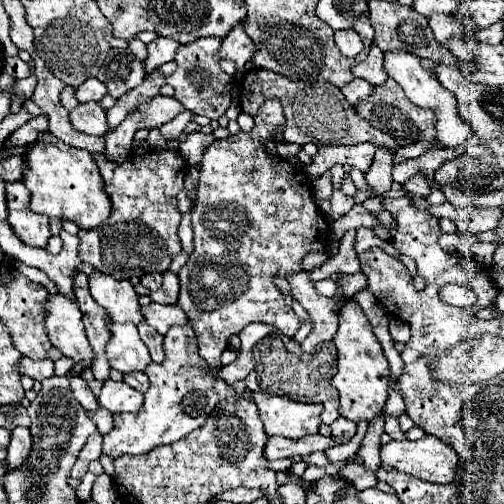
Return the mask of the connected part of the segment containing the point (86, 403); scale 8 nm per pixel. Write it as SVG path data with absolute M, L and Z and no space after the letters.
M75 376L70 380L70 389L75 396L75 400L85 408L85 410L97 410L99 404L97 400L91 400L91 390L89 390L88 383L81 378Z

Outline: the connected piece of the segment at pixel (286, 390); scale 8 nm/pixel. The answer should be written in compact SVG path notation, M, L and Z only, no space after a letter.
M275 332L261 338L253 346L253 358L259 376L259 388L263 392L275 396L287 396L297 402L327 402L339 398L339 392L329 382L331 376L335 374L335 364L337 364L337 348L333 342L319 342L307 354L293 338Z

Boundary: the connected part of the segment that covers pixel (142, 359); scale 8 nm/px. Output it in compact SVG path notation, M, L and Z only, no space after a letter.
M111 322L111 338L107 342L107 360L111 368L127 372L144 371L151 362L147 346L141 342L137 326Z

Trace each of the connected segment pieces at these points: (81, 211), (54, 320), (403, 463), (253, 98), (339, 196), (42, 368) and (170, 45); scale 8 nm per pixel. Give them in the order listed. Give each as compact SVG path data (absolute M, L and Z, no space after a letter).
M41 132L25 154L23 184L31 190L31 210L49 218L71 220L83 230L99 226L111 214L111 200L103 190L103 178L87 150L71 148L51 132Z
M51 294L47 300L47 334L55 348L61 350L63 356L71 358L75 364L83 364L83 368L91 368L95 352L87 342L81 312L75 302L63 298L61 294Z
M425 436L417 442L413 440L391 440L389 444L381 446L381 464L391 466L399 472L411 474L415 478L427 480L427 482L437 482L437 484L449 484L455 476L455 466L457 466L457 452L451 450L445 442L441 442L435 436Z
M253 68L243 76L241 82L241 108L247 114L255 114L261 106L261 102L277 98L283 104L287 126L285 126L285 142L295 142L299 146L313 142L319 148L321 146L353 146L363 144L365 140L373 146L384 146L392 154L396 154L399 145L391 136L375 130L369 122L361 120L355 114L355 108L343 98L341 90L333 84L327 84L323 80L319 82L307 82L307 80L289 80L287 76L281 76L271 70Z
M334 189L331 197L331 208L328 213L330 222L333 223L344 216L354 204L354 198L348 197L342 190Z
M21 358L19 366L17 366L21 376L29 376L37 382L53 376L53 362L49 358L45 360L31 360L31 358Z
M157 38L157 40L153 40L151 44L147 44L149 56L147 56L147 60L143 62L147 74L151 74L153 70L157 70L157 68L159 68L161 64L165 64L165 62L171 62L177 48L179 48L179 44L177 44L175 40L171 40L171 38Z

